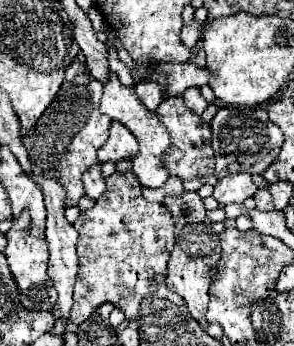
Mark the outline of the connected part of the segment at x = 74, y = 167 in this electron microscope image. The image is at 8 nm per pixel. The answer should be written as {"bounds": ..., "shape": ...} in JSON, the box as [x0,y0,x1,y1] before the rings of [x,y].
{"bounds":[22,81,110,207],"shape":[[[74,81],[64,83],[58,91],[58,97],[50,103],[50,109],[38,119],[36,129],[26,133],[22,137],[24,147],[28,149],[28,157],[32,163],[34,175],[52,175],[50,179],[56,179],[64,191],[66,201],[64,207],[76,205],[80,197],[84,197],[84,185],[82,185],[82,173],[96,163],[96,151],[106,143],[108,139],[108,127],[110,117],[102,115],[98,111],[102,97],[102,83],[100,81]]]}

